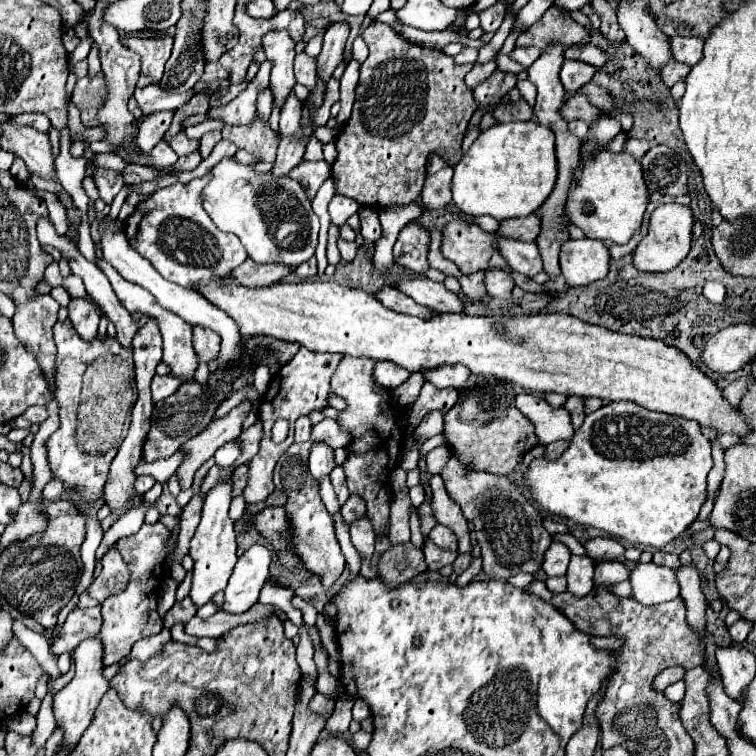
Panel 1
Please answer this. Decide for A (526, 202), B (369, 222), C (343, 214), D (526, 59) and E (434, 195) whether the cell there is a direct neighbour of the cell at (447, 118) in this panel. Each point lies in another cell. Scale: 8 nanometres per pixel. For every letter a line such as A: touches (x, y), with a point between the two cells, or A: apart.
A: touches (459, 159)
B: touches (370, 207)
C: touches (349, 197)
D: apart
E: touches (421, 188)

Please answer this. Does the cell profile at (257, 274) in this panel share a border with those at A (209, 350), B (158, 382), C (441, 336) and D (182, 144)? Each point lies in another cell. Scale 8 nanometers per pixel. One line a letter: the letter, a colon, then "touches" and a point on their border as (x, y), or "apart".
A: apart
B: apart
C: touches (250, 287)
D: apart

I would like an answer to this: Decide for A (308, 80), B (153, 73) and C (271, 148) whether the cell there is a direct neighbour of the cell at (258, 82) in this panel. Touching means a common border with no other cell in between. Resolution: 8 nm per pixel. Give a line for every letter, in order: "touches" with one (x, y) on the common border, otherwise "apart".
A: apart
B: apart
C: touches (242, 124)

